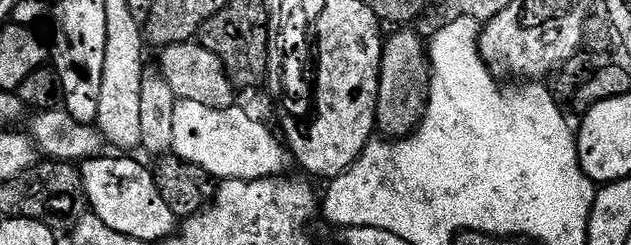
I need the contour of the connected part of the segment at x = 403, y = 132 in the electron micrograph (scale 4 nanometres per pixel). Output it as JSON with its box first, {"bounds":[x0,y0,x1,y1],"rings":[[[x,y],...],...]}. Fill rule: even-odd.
{"bounds":[376,29,431,139],"rings":[[[414,29],[395,30],[392,37],[388,37],[384,42],[383,59],[380,60],[380,79],[379,79],[379,103],[376,105],[376,126],[377,130],[385,138],[399,139],[408,137],[415,132],[415,129],[425,116],[427,111],[431,68],[429,64],[428,51],[425,42],[421,41]]]}

